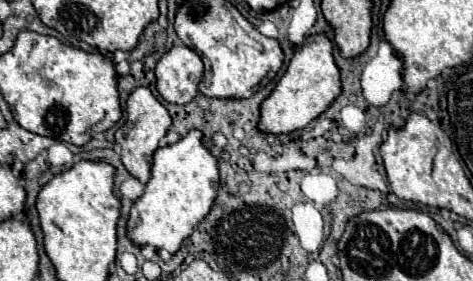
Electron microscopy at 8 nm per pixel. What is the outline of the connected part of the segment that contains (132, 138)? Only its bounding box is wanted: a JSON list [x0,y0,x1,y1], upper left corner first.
[119,86,171,184]

